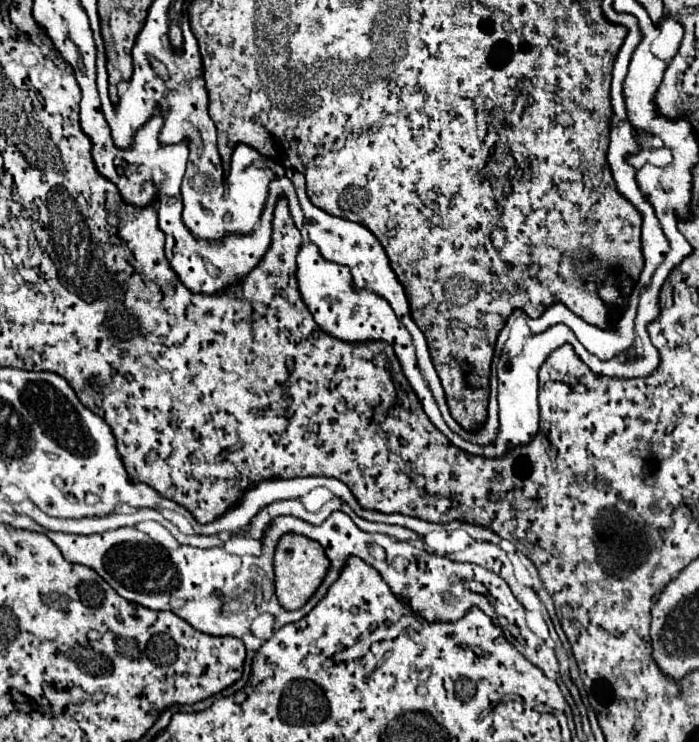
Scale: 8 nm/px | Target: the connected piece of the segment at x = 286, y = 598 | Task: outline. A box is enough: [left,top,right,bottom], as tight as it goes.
[274,534,328,610]

